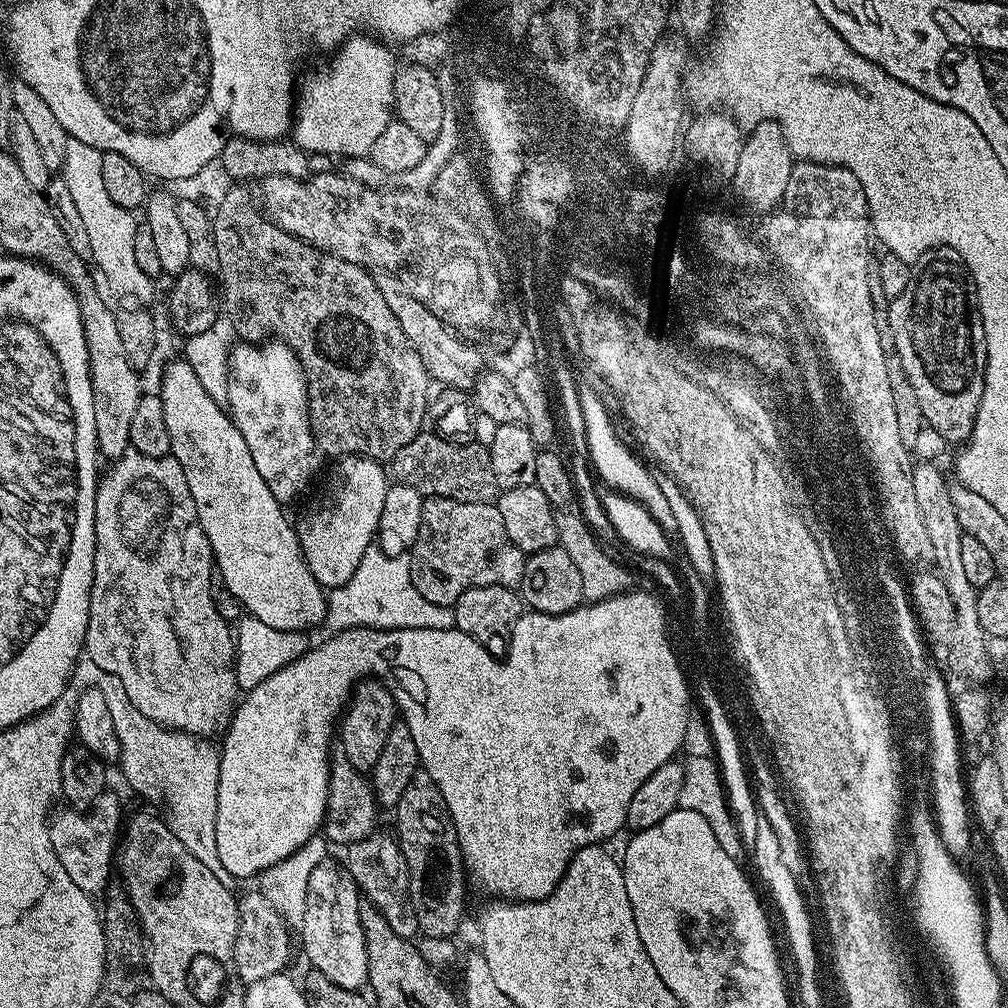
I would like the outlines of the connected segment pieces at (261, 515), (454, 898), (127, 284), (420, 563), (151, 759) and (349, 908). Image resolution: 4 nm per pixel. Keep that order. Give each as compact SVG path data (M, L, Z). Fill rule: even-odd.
M180 358L177 364L168 365L160 382L158 395L163 403L166 428L170 433L171 456L186 476L195 509L213 552L213 561L218 575L228 592L234 594L241 607L266 626L291 632L308 632L309 629L325 621L326 592L319 582L310 574L301 554L295 525L284 517L281 501L274 498L269 486L263 481L249 446L241 431L231 420L229 413L206 394L198 374L188 361Z
M417 770L414 778L410 778L410 786L406 786L402 798L398 798L394 815L396 815L394 835L400 842L408 871L410 915L417 919L417 929L425 936L438 939L455 937L455 932L460 928L460 919L464 916L464 880L466 884L464 855L460 853L458 834L454 830L446 798L442 798L442 790L438 790L434 778L430 778L428 772Z
M69 139L62 179L70 188L71 197L86 226L92 251L91 263L100 267L109 290L124 300L137 300L140 303L137 305L148 306L152 300L154 280L142 274L138 262L134 262L134 234L138 221L132 217L135 215L129 209L118 206L118 202L110 202L110 194L106 194L106 186L102 182L102 152L94 146L86 146L86 142Z
M434 496L425 499L422 506L422 526L410 557L410 574L418 594L429 602L452 606L463 592L478 586L515 589L524 573L526 554L510 542L510 534L506 534L506 526L502 526L502 514L498 514L495 503L475 504Z
M86 652L81 653L76 660L75 670L69 680L69 685L64 691L66 694L79 696L81 691L88 688L98 688L105 695L106 706L110 709L110 716L114 721L115 732L119 736L120 759L119 767L127 784L142 796L152 796L155 792L160 792L168 803L168 808L172 811L173 820L170 820L170 827L176 833L177 840L202 866L206 866L218 877L218 882L231 885L234 878L226 866L222 866L222 861L218 859L218 842L214 838L214 822L218 814L218 778L220 777L220 754L214 747L208 745L209 741L204 738L197 738L190 732L177 732L171 728L166 728L162 724L146 718L144 714L130 700L122 680L117 675L110 674L102 669L93 659L90 659Z
M335 858L318 862L310 873L310 886L306 890L306 914L300 923L298 935L304 943L304 952L315 971L326 974L330 982L338 982L343 988L363 989L368 982L368 963L366 962L366 942L360 925L360 905L362 893L357 888L354 878L348 873L347 867Z

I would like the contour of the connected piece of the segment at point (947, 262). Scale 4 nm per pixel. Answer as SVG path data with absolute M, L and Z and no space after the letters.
M951 250L925 252L915 261L910 286L890 301L888 317L925 425L955 446L963 445L972 437L986 370L984 323L967 264Z

